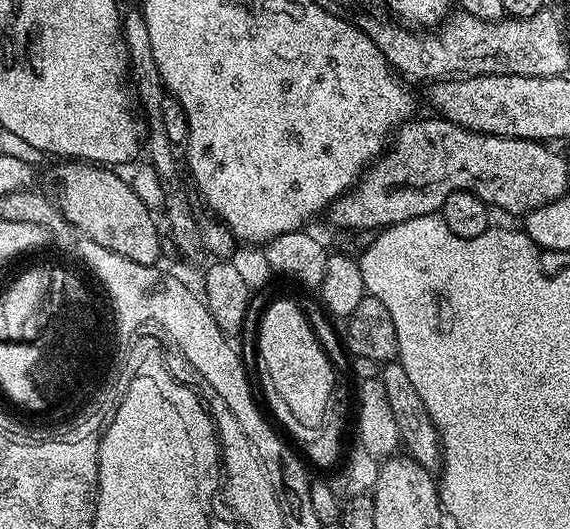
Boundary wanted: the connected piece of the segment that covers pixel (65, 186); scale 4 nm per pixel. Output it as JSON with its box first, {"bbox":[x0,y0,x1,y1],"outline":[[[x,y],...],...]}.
{"bbox":[53,160,162,265],"outline":[[[67,160],[54,173],[53,200],[67,226],[75,225],[83,238],[132,259],[132,263],[158,265],[162,257],[162,237],[158,234],[155,214],[141,201],[132,187],[115,170],[84,161]]]}

